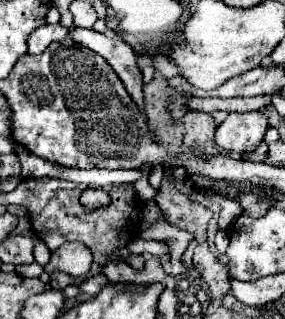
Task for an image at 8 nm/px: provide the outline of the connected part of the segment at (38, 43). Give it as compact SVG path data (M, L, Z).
M44 24L40 26L38 30L34 30L34 34L30 34L30 54L40 54L44 52L44 48L50 44L50 42L56 42L56 40L64 40L68 34L66 28L62 28L60 24Z

